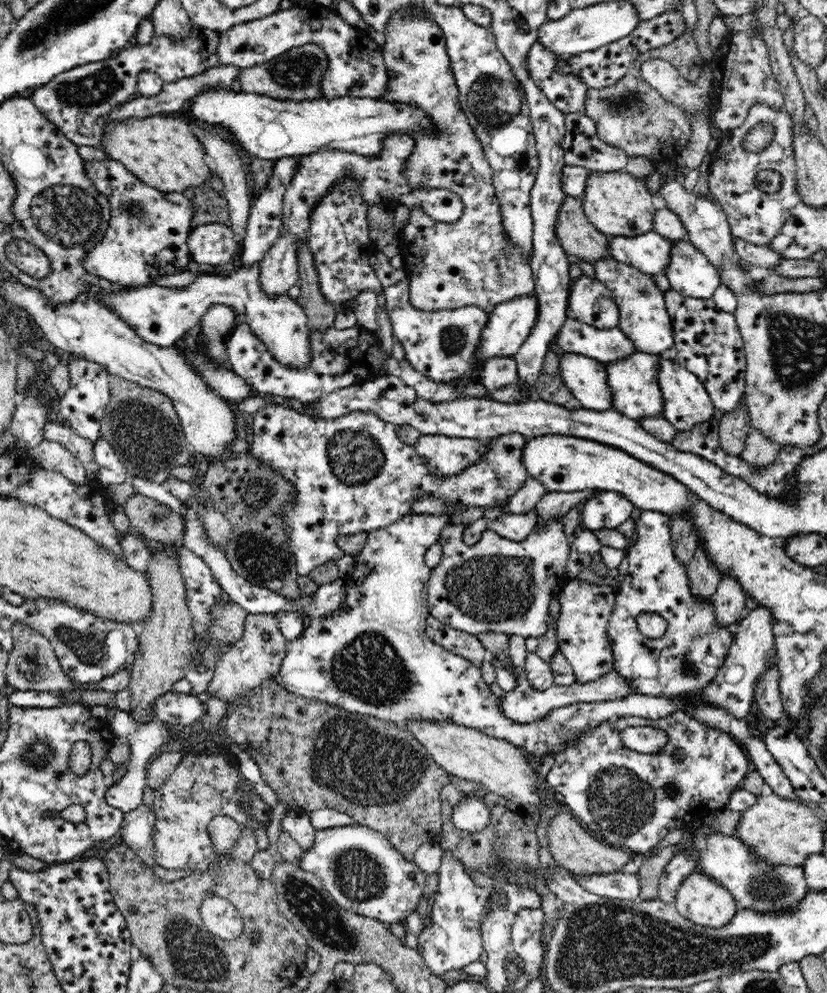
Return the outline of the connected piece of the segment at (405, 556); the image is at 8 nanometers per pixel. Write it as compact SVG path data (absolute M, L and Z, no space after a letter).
M408 514L384 528L367 532L365 546L353 555L356 567L344 576L345 601L337 611L313 618L296 640L287 641L286 656L280 670L272 681L280 683L294 694L344 708L348 712L373 716L380 720L406 727L408 722L451 722L466 728L475 728L492 738L505 740L517 746L528 757L538 763L548 754L562 752L566 744L578 740L582 734L596 726L634 716L660 720L678 711L690 708L686 699L670 699L640 693L630 693L624 698L608 701L577 702L562 708L552 709L543 717L529 723L512 721L504 715L500 699L492 693L483 679L481 667L472 664L464 656L444 650L425 631L429 608L427 584L432 573L424 562L424 554L432 544L438 542L440 532L450 522L449 516L435 514Z

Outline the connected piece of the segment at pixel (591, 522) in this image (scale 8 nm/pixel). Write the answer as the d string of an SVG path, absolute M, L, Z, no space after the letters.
M612 491L594 493L582 508L584 528L599 532L604 528L616 529L626 520L632 518L632 504L623 495Z

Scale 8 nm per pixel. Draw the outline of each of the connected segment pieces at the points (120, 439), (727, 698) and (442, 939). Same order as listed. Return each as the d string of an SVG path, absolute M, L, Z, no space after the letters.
M119 376L109 377L111 400L101 421L99 438L111 445L130 475L166 484L175 468L186 466L195 456L172 399Z
M758 606L736 624L735 639L728 649L723 665L714 680L697 692L697 698L703 704L713 704L738 720L746 721L750 710L755 708L753 700L756 683L776 660L776 652L770 611L764 606Z
M443 852L439 868L438 890L431 905L429 921L418 934L418 953L424 957L428 968L441 977L448 970L459 970L478 961L484 952L483 938L480 931L480 920L484 913L485 903L490 895L490 887L476 885L460 859L452 852Z

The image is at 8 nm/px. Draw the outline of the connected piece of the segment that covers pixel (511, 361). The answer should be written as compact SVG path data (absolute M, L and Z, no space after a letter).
M513 356L508 358L490 358L484 362L480 382L488 393L507 387L517 380L517 363Z

